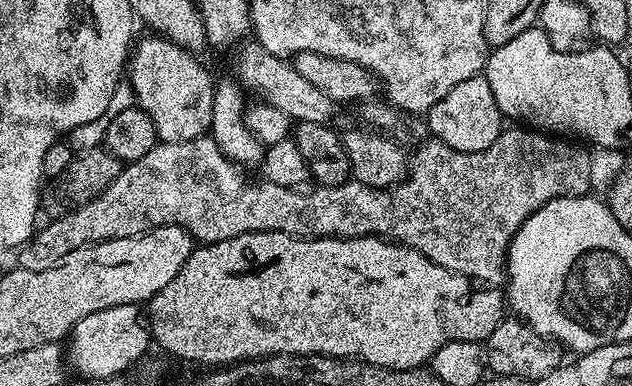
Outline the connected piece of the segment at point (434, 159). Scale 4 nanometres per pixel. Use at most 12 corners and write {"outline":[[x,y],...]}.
{"outline":[[507,127],[419,143],[389,188],[249,184],[209,135],[157,143],[17,267],[175,224],[381,236],[494,282],[591,153]]}

